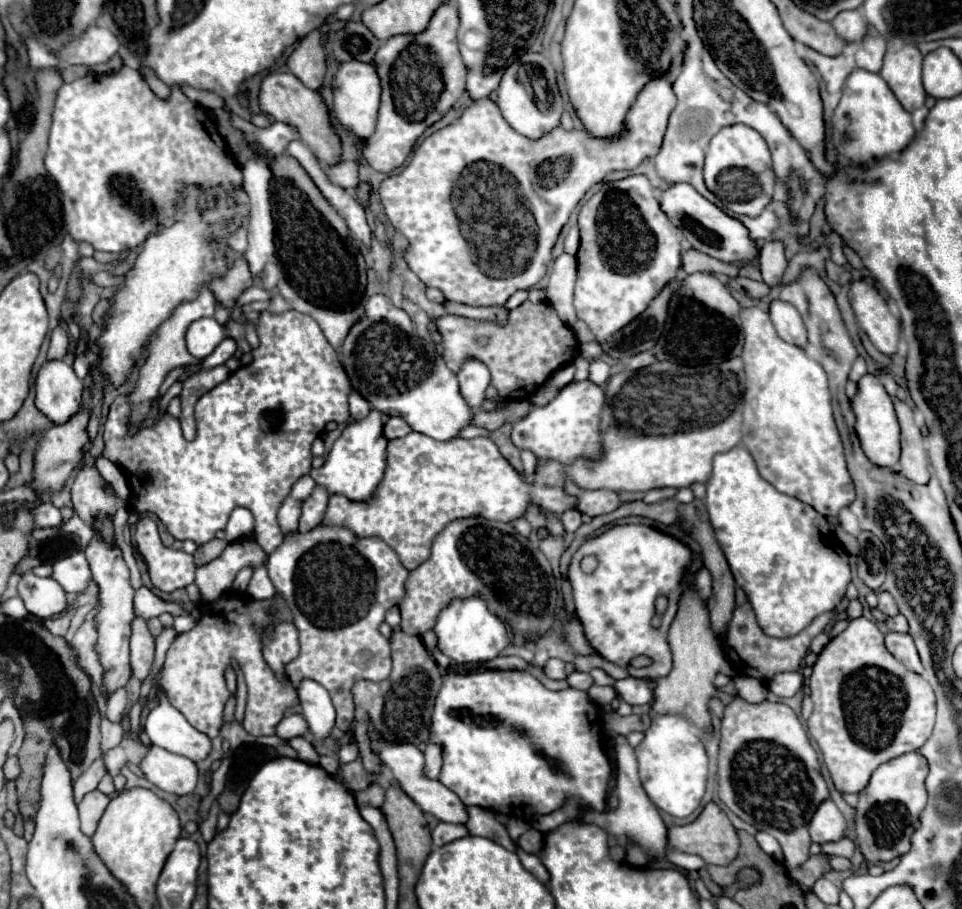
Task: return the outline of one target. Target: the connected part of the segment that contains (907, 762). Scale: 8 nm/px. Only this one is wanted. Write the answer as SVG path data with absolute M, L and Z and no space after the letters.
M909 752L881 764L873 772L865 790L859 792L859 804L855 808L855 832L857 844L867 862L893 860L909 850L909 836L919 826L919 814L927 802L923 784L927 770L927 760L917 752Z

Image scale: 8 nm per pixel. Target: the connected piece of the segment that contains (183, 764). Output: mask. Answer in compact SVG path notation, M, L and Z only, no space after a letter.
M157 746L147 750L139 762L139 770L157 788L179 796L191 794L199 778L199 770L193 760Z

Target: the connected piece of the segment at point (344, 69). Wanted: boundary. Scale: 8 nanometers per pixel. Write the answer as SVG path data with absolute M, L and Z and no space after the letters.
M351 60L349 64L341 64L331 86L333 86L333 108L331 108L333 124L335 124L335 128L343 128L343 130L355 134L355 138L359 138L359 146L361 146L361 142L365 138L373 136L375 126L377 126L381 86L379 86L379 76L375 72L375 66L363 64L357 60Z

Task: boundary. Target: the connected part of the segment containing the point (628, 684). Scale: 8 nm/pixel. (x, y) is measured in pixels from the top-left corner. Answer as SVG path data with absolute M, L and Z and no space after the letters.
M627 676L627 678L623 678L623 680L615 680L613 688L615 688L615 692L617 692L627 704L631 704L631 706L635 706L635 704L647 704L647 702L651 702L651 698L653 698L651 688L649 688L647 682L641 680L641 678L631 678L631 676Z

